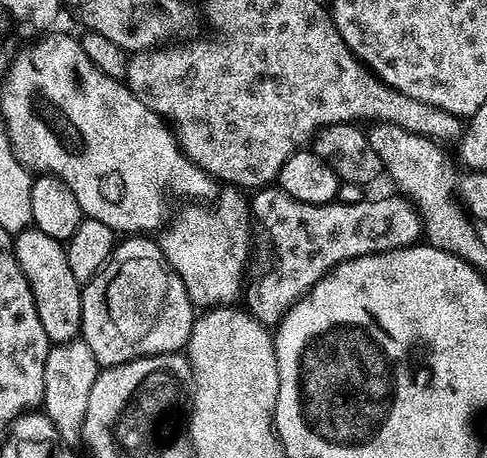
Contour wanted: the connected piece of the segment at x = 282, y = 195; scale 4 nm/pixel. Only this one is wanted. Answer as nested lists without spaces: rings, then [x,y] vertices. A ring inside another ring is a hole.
[[[269,186],[266,188],[255,189],[250,196],[250,219],[254,225],[255,231],[258,233],[258,240],[264,243],[264,269],[257,274],[256,277],[247,281],[246,287],[242,292],[242,304],[250,315],[255,318],[259,324],[265,326],[275,326],[280,323],[280,319],[289,312],[309,290],[314,287],[327,272],[334,270],[342,262],[353,260],[354,258],[362,258],[370,254],[378,254],[379,252],[393,252],[399,248],[411,248],[417,243],[416,239],[421,239],[424,223],[420,221],[420,211],[414,207],[412,201],[403,195],[384,196],[381,200],[356,200],[353,204],[340,204],[341,202],[333,202],[331,204],[311,204],[310,202],[298,202],[298,198],[290,198],[290,194],[286,194],[286,190],[282,190],[279,186]]]

